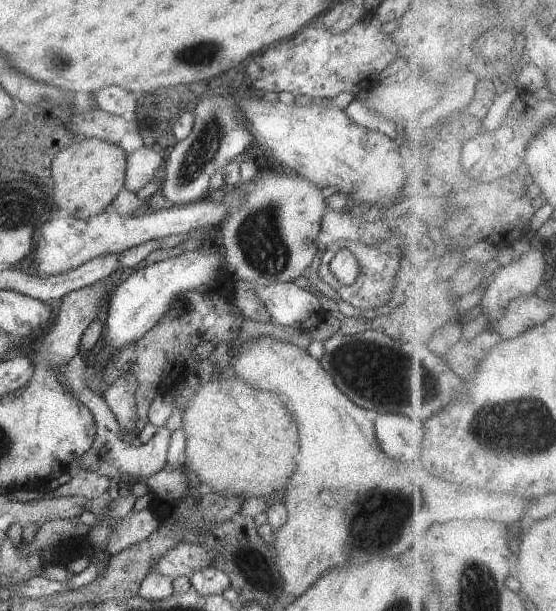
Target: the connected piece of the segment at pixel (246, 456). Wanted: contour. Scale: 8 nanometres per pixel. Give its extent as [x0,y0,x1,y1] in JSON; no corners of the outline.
[180,372,299,501]

